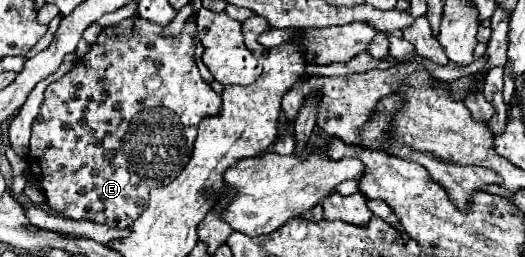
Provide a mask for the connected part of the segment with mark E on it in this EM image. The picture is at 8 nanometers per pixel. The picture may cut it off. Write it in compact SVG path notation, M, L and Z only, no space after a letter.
M132 16L114 28L104 28L104 32L98 36L96 44L90 48L90 52L84 58L80 58L64 78L60 78L58 82L50 84L46 88L40 112L32 122L32 136L30 136L30 146L28 146L28 154L26 154L26 164L32 170L32 178L38 180L40 188L44 190L48 208L52 212L56 212L58 216L72 218L72 220L100 222L100 224L108 224L112 228L128 228L144 212L144 208L148 204L148 192L156 186L170 184L184 170L184 166L188 164L188 160L192 156L194 138L196 138L200 120L206 116L216 116L220 112L220 104L222 104L220 94L216 94L202 80L198 66L194 62L194 50L196 50L194 40L192 40L192 36L196 34L194 18L190 18L186 22L182 34L176 38L162 36L162 30L164 28L160 28L158 24L148 24L148 20L140 20L140 16Z

